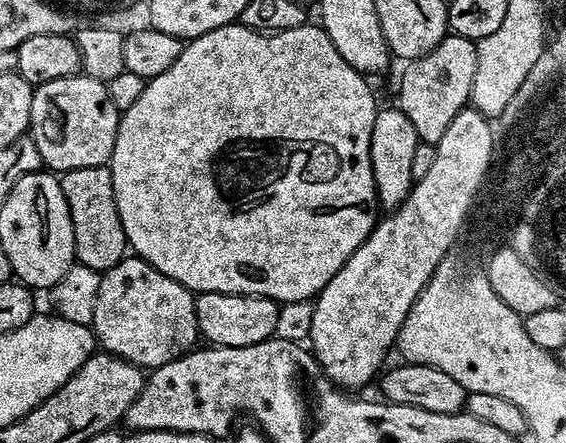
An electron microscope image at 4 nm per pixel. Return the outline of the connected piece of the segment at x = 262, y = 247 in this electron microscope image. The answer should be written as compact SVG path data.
M238 22L226 24L217 30L209 30L209 34L201 34L196 40L189 40L184 43L181 54L165 74L157 74L151 80L147 81L145 90L141 90L141 98L137 98L137 103L129 106L129 110L121 113L119 118L119 129L117 130L117 142L113 146L113 154L109 161L111 177L113 178L113 198L117 202L117 214L121 218L121 226L125 230L130 251L141 257L149 266L161 270L165 278L173 278L173 282L181 282L193 293L201 292L224 292L225 294L237 294L238 296L264 296L270 300L278 302L280 305L287 303L297 303L299 300L310 301L319 295L319 291L331 283L333 274L345 266L347 259L357 251L364 242L371 236L371 231L376 226L377 215L375 211L380 211L381 205L379 198L375 194L375 179L373 178L373 166L371 165L371 155L369 154L369 142L373 134L373 122L377 111L375 96L371 93L371 88L367 85L368 77L362 72L353 70L341 54L337 54L337 46L329 42L329 34L318 23L308 22L297 26L297 30L281 30L280 32L255 32L251 28L245 27Z

